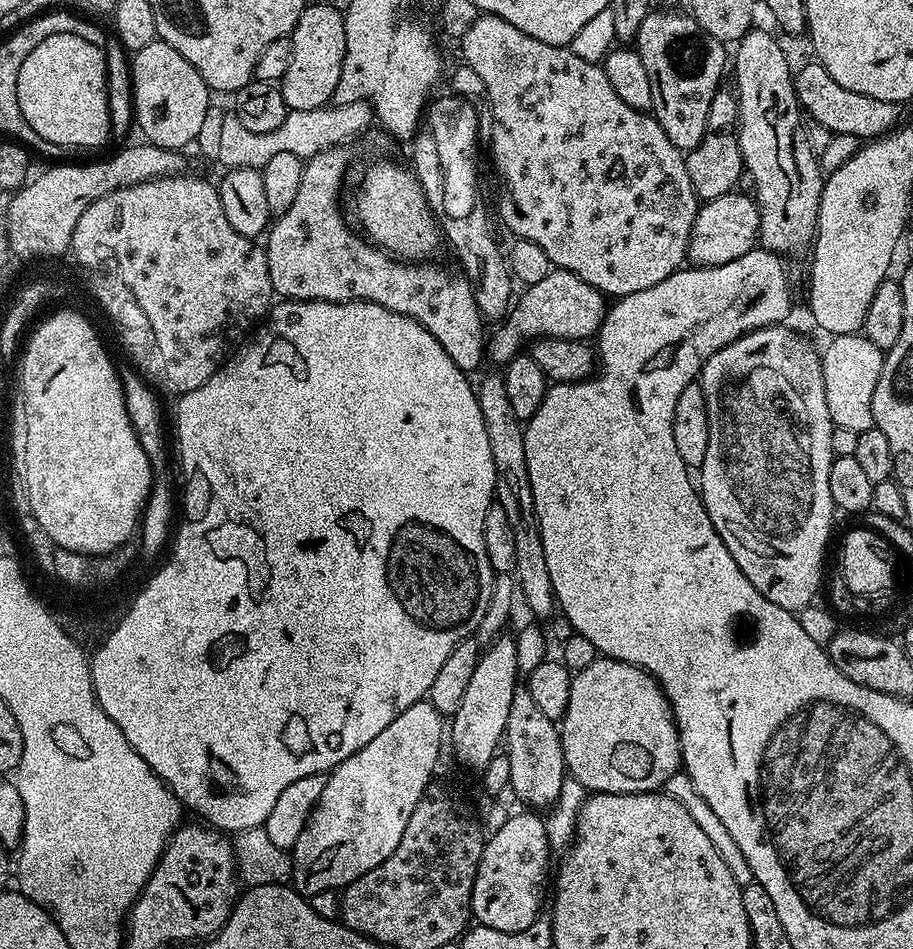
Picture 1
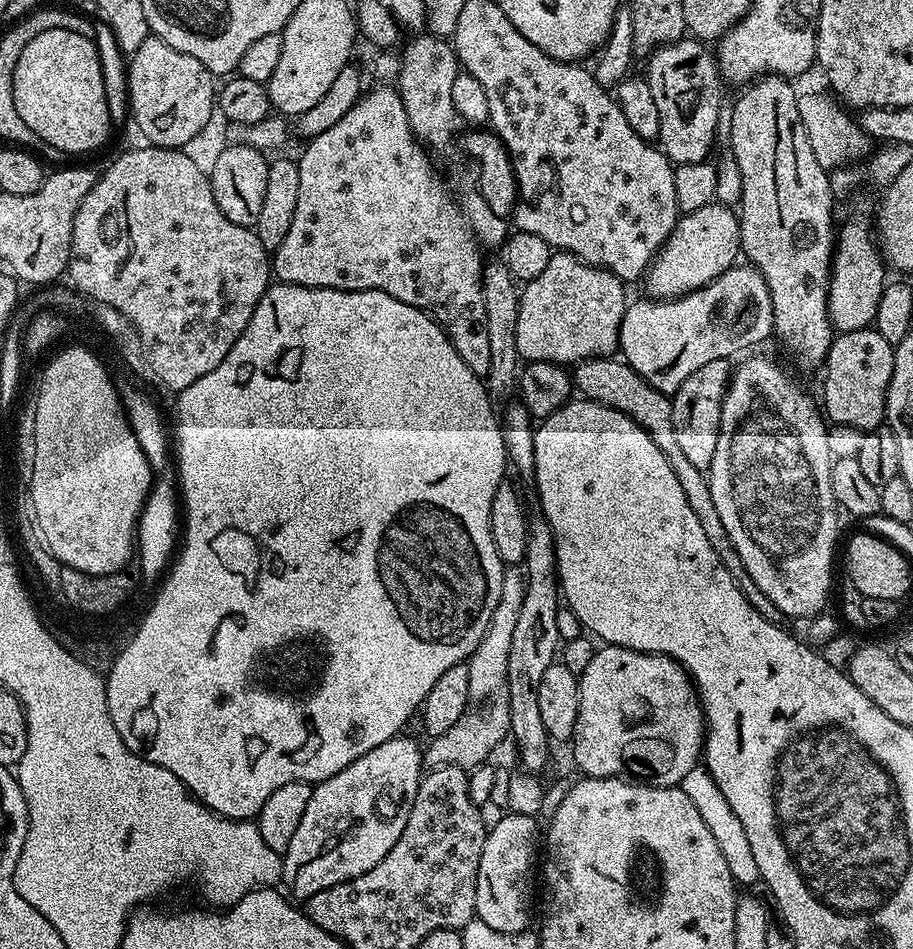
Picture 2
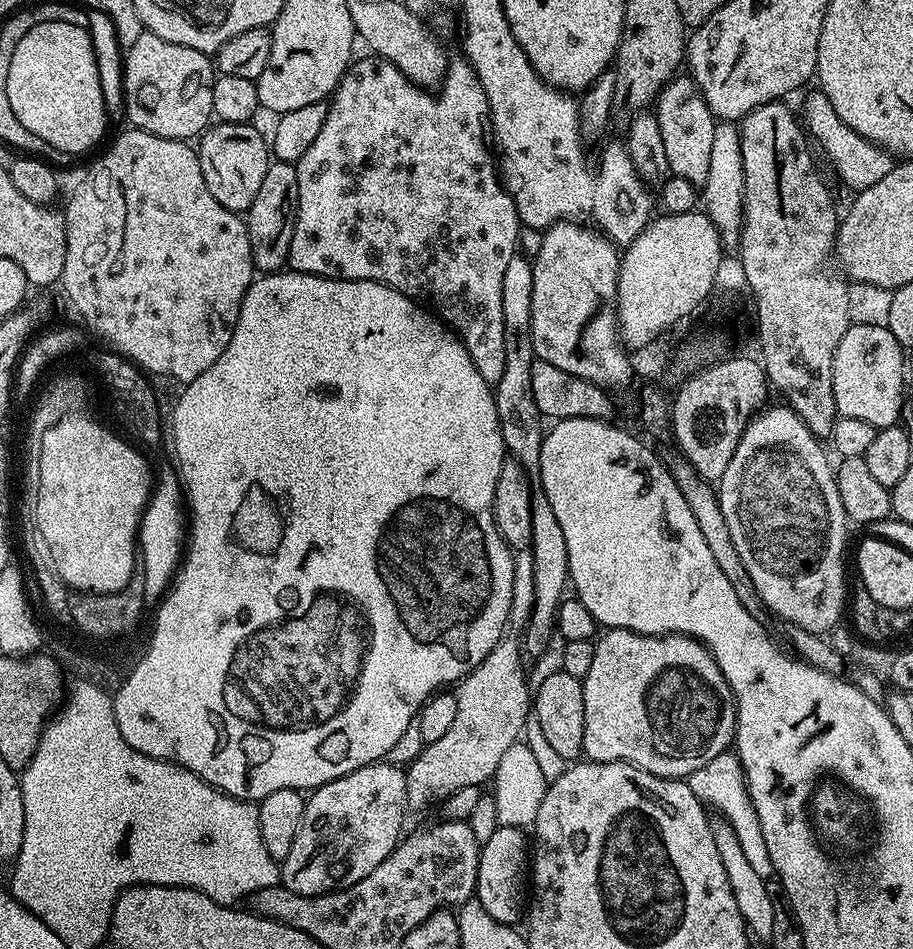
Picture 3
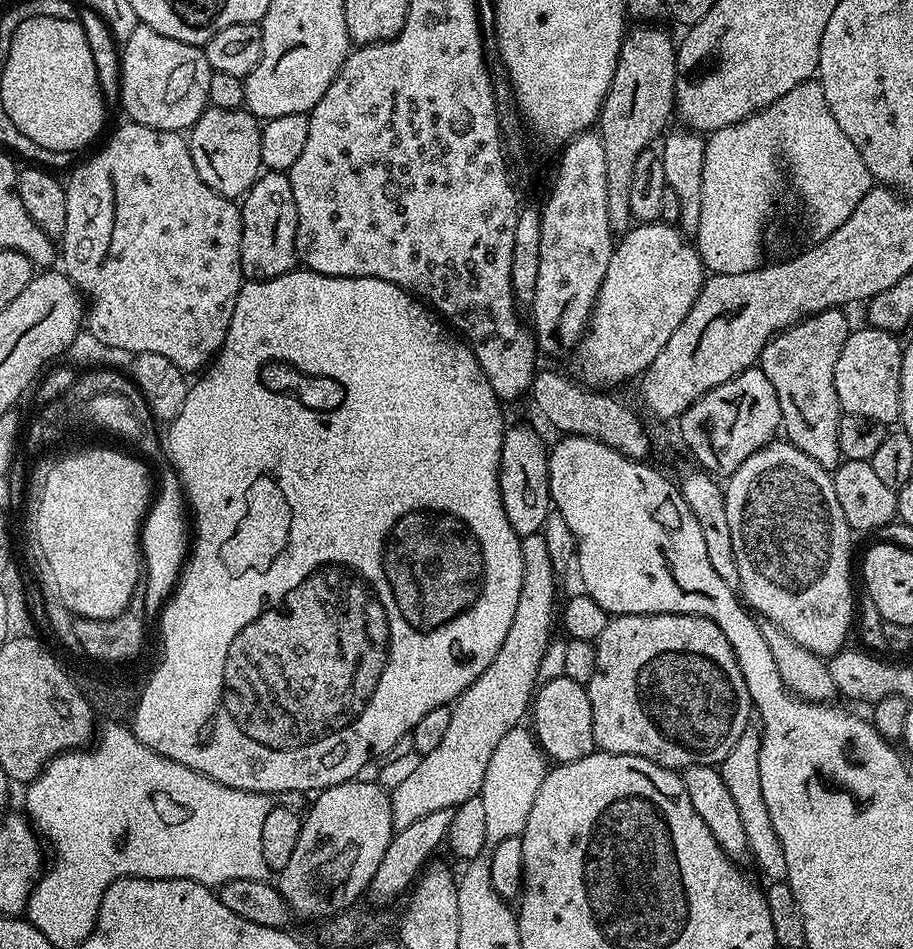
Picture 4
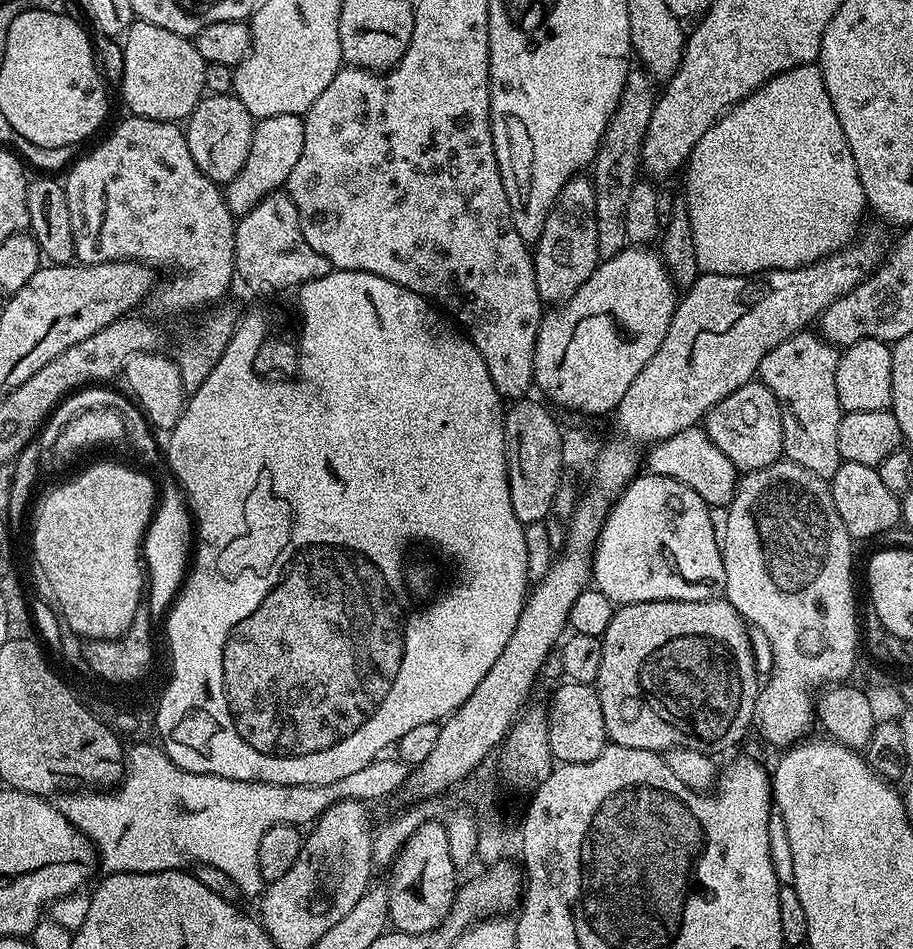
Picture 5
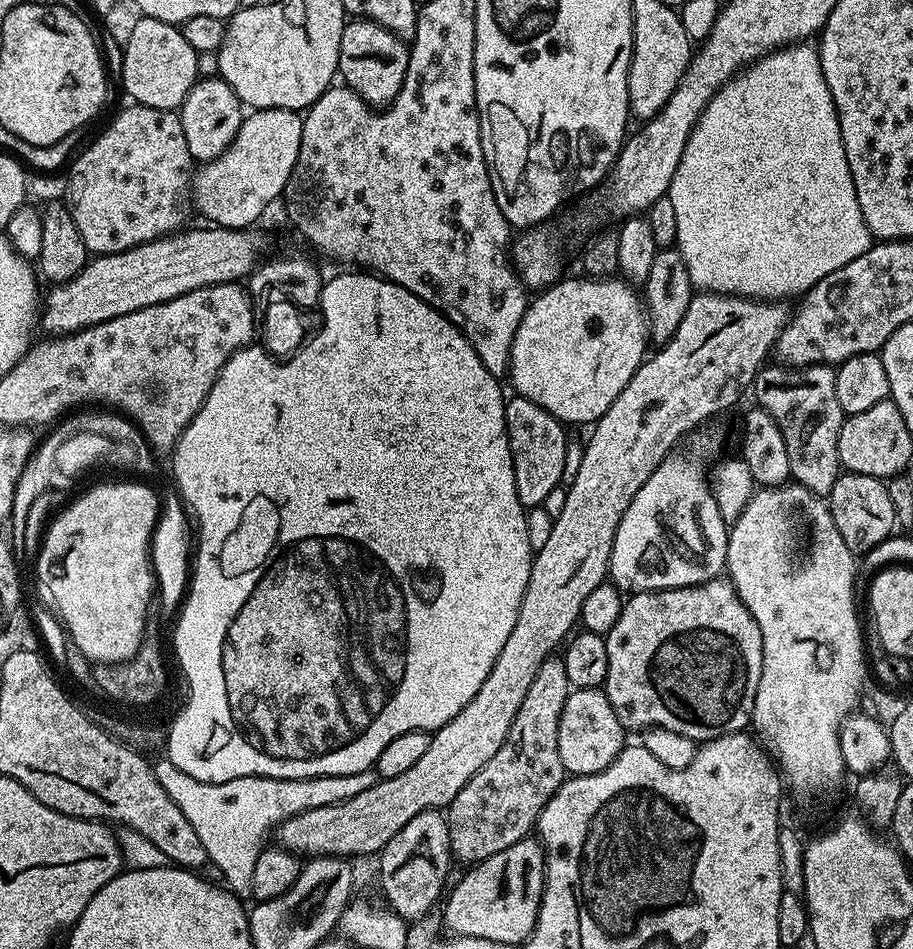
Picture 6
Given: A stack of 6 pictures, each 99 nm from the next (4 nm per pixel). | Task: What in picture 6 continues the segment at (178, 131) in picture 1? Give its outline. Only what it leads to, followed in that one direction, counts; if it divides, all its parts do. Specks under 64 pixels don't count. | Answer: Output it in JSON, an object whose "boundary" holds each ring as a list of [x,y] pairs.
{"boundary":[[[140,16],[137,21],[128,32],[128,41],[125,39],[122,44],[124,65],[119,79],[135,103],[151,108],[179,109],[198,79],[197,52],[190,42],[186,42],[183,31],[177,25],[158,22],[158,18],[149,16]]]}

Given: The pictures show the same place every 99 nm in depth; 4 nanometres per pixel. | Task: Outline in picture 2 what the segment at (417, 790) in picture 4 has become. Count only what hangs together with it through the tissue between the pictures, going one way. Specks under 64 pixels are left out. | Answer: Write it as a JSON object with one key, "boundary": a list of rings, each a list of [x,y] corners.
{"boundary":[[[508,566],[502,578],[502,594],[498,598],[498,606],[494,606],[494,614],[490,614],[490,626],[486,626],[486,634],[482,634],[482,642],[472,651],[466,663],[470,678],[469,701],[480,703],[480,708],[469,707],[464,717],[446,734],[435,737],[429,748],[422,752],[425,765],[437,766],[453,764],[465,770],[479,768],[489,759],[488,756],[503,740],[509,739],[510,702],[506,686],[506,662],[510,662],[510,642],[518,623],[524,601],[524,581],[526,577],[519,567]]]}

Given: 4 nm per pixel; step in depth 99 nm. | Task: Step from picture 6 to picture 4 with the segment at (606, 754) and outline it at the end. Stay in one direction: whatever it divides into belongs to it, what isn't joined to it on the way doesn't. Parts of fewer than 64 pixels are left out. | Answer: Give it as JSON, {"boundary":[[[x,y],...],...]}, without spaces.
{"boundary":[[[556,674],[553,680],[546,680],[534,693],[530,705],[530,727],[545,757],[552,759],[553,756],[556,764],[569,764],[590,755],[596,748],[594,714],[590,710],[588,690],[585,685],[574,682],[574,678],[566,678],[563,674]]]}

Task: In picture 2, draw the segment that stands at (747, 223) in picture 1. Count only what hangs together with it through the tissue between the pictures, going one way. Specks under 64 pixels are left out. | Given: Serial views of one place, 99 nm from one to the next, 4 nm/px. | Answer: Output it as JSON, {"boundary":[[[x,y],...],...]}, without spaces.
{"boundary":[[[713,202],[702,206],[702,210],[681,215],[670,238],[666,238],[664,247],[648,267],[642,284],[648,287],[647,295],[651,299],[676,300],[717,280],[727,268],[737,263],[740,255],[739,215],[729,205]]]}

